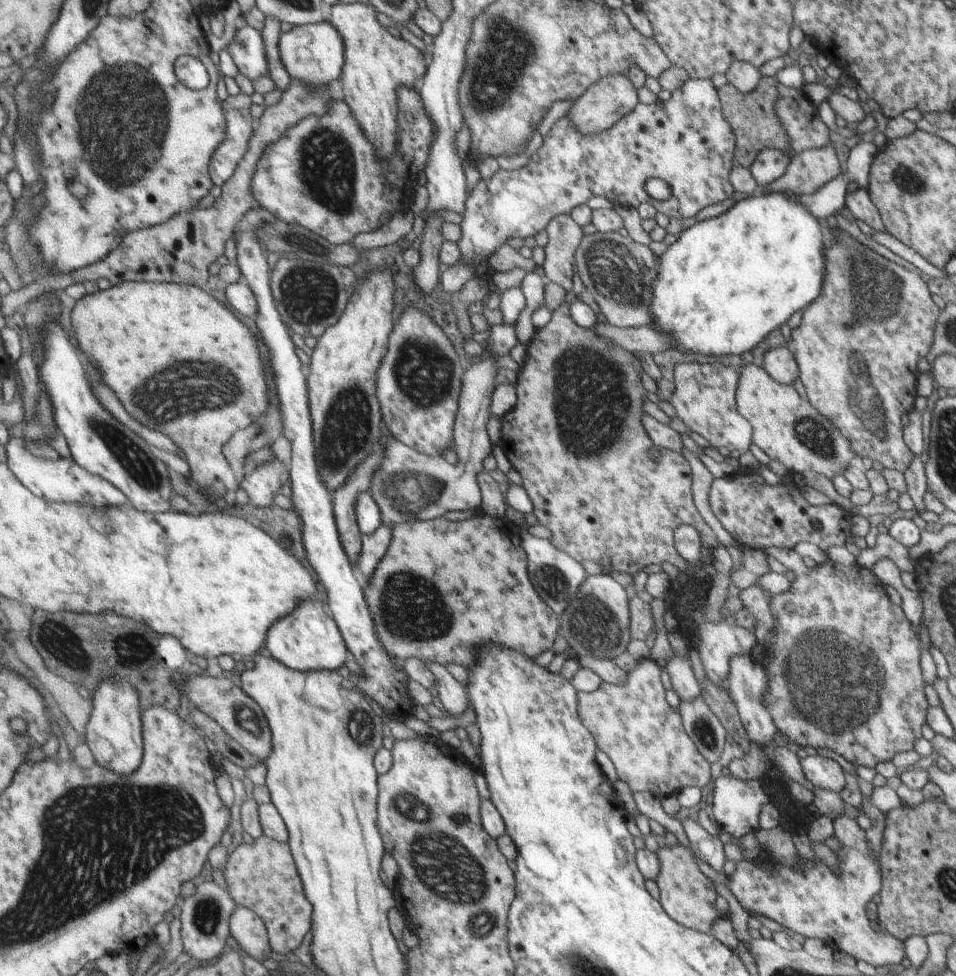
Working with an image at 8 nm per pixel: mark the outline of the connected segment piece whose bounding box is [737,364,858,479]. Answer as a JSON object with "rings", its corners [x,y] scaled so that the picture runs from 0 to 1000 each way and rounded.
{"rings":[[[781,373],[781,375],[777,375],[776,384],[773,385],[771,402],[772,420],[773,423],[785,432],[786,440],[788,441],[786,445],[786,454],[792,457],[792,459],[794,459],[801,467],[804,468],[804,470],[812,471],[817,474],[823,481],[823,485],[825,486],[850,483],[855,486],[859,486],[859,488],[862,488],[864,491],[869,491],[871,488],[874,488],[876,486],[881,485],[883,482],[886,482],[886,480],[888,480],[888,472],[894,467],[897,467],[897,465],[894,464],[892,457],[888,452],[886,452],[884,445],[877,440],[877,436],[873,435],[872,432],[865,430],[861,424],[858,424],[854,416],[844,411],[842,407],[837,407],[829,398],[828,393],[815,393],[815,391],[811,390],[809,386],[802,385],[803,382],[798,381],[798,379],[799,378],[797,376],[789,375],[788,373]]]}

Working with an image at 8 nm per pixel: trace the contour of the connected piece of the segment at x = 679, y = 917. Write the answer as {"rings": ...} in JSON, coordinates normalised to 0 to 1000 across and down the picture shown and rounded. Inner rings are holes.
{"rings":[[[708,864],[706,867],[689,866],[686,872],[691,883],[691,892],[684,904],[688,911],[689,923],[702,943],[726,954],[743,956],[744,945],[748,943],[748,912],[746,906],[733,895],[725,881],[723,871]]]}

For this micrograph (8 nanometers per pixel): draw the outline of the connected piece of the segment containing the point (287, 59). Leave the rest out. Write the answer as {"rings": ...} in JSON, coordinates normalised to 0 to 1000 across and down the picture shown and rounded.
{"rings":[[[343,19],[334,25],[329,23],[329,25],[309,27],[306,31],[296,34],[293,51],[296,66],[302,72],[305,81],[315,82],[325,90],[342,86],[346,89],[349,86],[355,87],[362,66],[361,43],[355,31]]]}

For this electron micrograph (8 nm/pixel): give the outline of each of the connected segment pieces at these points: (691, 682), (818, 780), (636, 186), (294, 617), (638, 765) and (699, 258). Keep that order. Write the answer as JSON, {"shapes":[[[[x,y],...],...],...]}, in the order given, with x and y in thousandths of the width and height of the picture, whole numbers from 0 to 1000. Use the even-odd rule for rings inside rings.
{"shapes":[[[[705,669],[698,676],[696,686],[698,686],[702,698],[702,705],[708,711],[711,719],[714,719],[714,717],[719,717],[719,719],[727,717],[732,712],[732,705],[727,693],[725,693],[720,674],[714,674],[714,672],[709,672],[708,669]]],[[[853,773],[836,778],[836,784],[838,785],[838,791],[842,794],[842,798],[848,804],[876,813],[882,809],[884,795],[882,795],[878,783],[872,779]]],[[[720,81],[708,88],[699,103],[683,105],[683,107],[671,107],[663,111],[663,114],[658,115],[655,119],[647,121],[639,131],[627,135],[627,137],[620,137],[620,139],[610,139],[601,133],[601,129],[595,125],[593,117],[583,121],[576,128],[571,138],[566,141],[567,147],[560,159],[563,161],[562,166],[553,164],[551,168],[540,174],[526,174],[522,172],[512,183],[501,182],[499,188],[495,191],[493,196],[486,205],[486,217],[484,217],[483,225],[480,227],[480,236],[482,238],[482,244],[480,248],[476,249],[478,256],[480,256],[480,268],[493,272],[496,275],[502,273],[505,268],[509,267],[509,264],[524,252],[528,250],[533,244],[543,244],[547,246],[549,243],[559,243],[562,238],[571,234],[572,228],[583,219],[594,219],[599,213],[606,212],[611,209],[616,203],[628,201],[637,205],[641,210],[650,209],[653,211],[660,211],[665,213],[671,207],[680,207],[685,213],[686,217],[698,221],[699,223],[706,222],[708,224],[723,223],[727,221],[733,213],[742,211],[742,209],[750,209],[760,203],[764,203],[768,197],[763,189],[762,179],[765,174],[765,162],[767,162],[767,143],[770,143],[771,139],[767,139],[765,131],[760,129],[760,125],[756,125],[756,119],[754,119],[754,109],[752,109],[752,102],[750,102],[750,96],[748,96],[748,90],[744,88],[742,81]],[[679,182],[689,182],[694,184],[698,191],[700,191],[700,202],[696,205],[683,205],[681,201],[677,201],[675,196],[675,184]]],[[[317,615],[304,631],[288,637],[280,649],[276,666],[288,676],[296,678],[300,684],[309,684],[311,689],[351,688],[367,671],[342,618],[329,615]]],[[[674,675],[671,677],[666,677],[664,680],[664,684],[660,686],[660,689],[656,689],[656,695],[654,695],[654,700],[650,702],[638,701],[630,698],[627,701],[627,704],[618,710],[612,710],[607,708],[605,710],[605,733],[606,738],[609,739],[609,742],[613,744],[613,746],[618,751],[618,754],[622,756],[622,762],[626,762],[627,769],[631,770],[635,777],[641,782],[641,786],[643,786],[643,792],[645,793],[645,798],[650,801],[653,801],[658,805],[658,808],[661,811],[677,811],[679,810],[684,816],[692,817],[692,816],[701,816],[707,814],[710,809],[713,809],[718,806],[729,806],[731,808],[735,807],[744,797],[744,789],[743,783],[737,780],[737,777],[728,768],[728,765],[723,760],[723,756],[717,752],[717,748],[714,748],[714,742],[712,741],[712,734],[710,733],[709,725],[702,725],[700,721],[698,721],[698,717],[696,716],[695,708],[690,697],[691,686],[689,682],[683,676]]],[[[793,196],[787,201],[773,205],[753,221],[729,227],[714,236],[710,239],[710,244],[689,262],[689,285],[684,289],[684,306],[680,314],[681,326],[683,326],[682,334],[691,340],[698,340],[706,348],[702,358],[708,357],[709,364],[723,360],[735,363],[735,365],[760,365],[760,363],[773,365],[777,361],[783,361],[806,338],[817,334],[829,320],[842,316],[857,303],[860,298],[861,283],[864,283],[863,260],[861,260],[863,254],[861,254],[861,246],[859,246],[859,236],[857,236],[855,223],[850,219],[846,219],[842,215],[842,211],[834,209],[832,203],[834,201],[819,199],[819,197]]]]}

